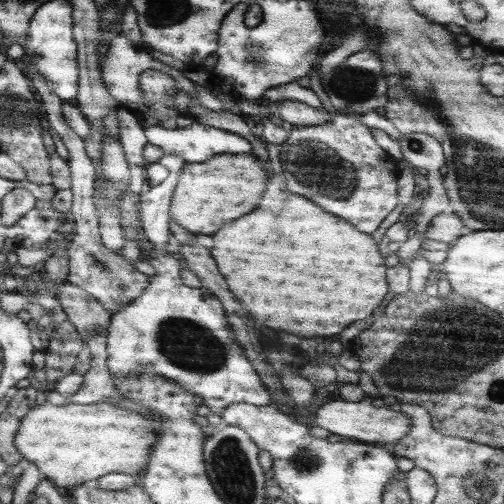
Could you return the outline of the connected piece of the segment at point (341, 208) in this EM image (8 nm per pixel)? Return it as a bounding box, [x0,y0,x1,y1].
[279,113,399,234]

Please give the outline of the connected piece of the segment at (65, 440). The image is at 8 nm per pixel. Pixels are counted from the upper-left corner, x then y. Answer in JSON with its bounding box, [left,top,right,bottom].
[13,402,155,491]

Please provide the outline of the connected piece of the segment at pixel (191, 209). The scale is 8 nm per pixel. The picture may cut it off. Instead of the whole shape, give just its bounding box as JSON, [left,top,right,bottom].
[168,154,265,234]

